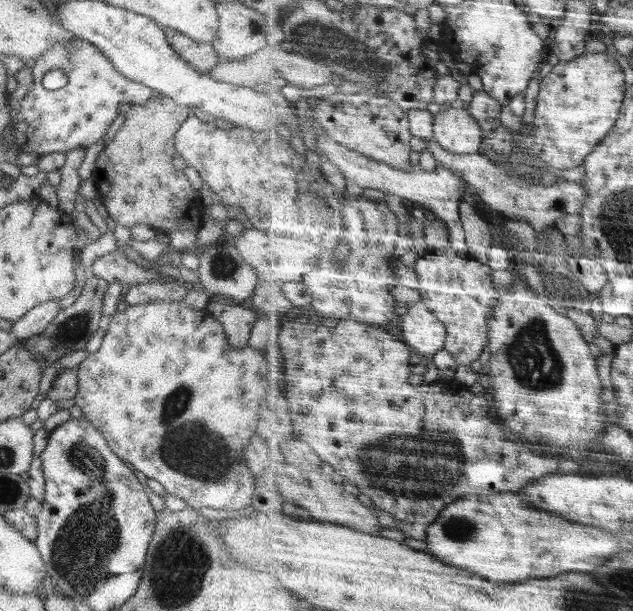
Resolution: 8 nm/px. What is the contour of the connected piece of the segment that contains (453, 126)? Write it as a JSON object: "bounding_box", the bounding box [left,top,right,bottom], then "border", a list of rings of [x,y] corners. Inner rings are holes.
{"bounding_box":[435,108,484,153],"border":[[[445,108],[436,115],[435,138],[450,152],[477,153],[484,144],[484,129],[469,108]]]}

